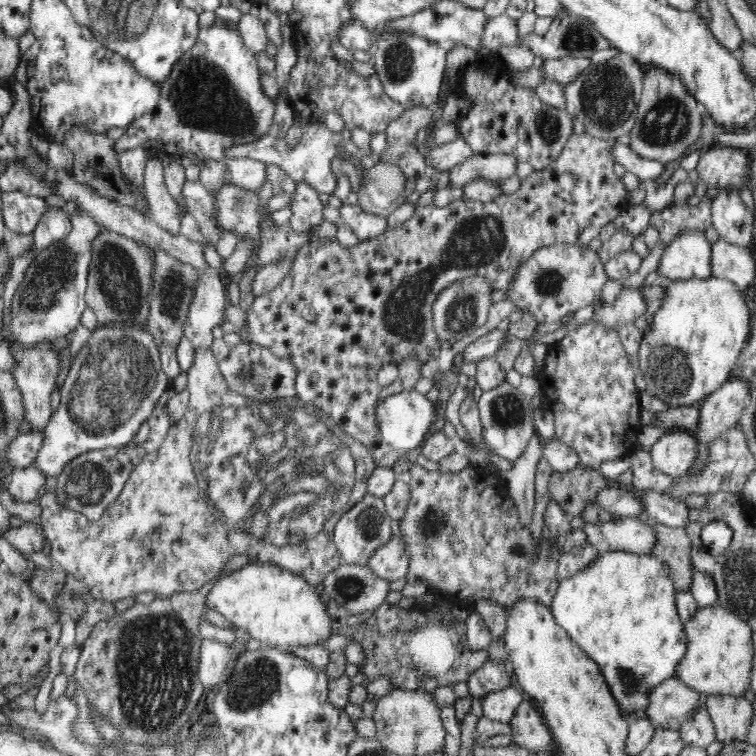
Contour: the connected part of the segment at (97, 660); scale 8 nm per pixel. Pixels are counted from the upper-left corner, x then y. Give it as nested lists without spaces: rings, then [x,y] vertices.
[[[209,584],[194,592],[157,597],[150,604],[134,603],[124,612],[96,623],[80,646],[75,678],[82,685],[91,706],[99,714],[111,718],[125,742],[143,746],[172,742],[182,726],[190,720],[204,694],[205,685],[199,677],[199,652],[203,641],[199,626],[203,620],[206,596],[211,591],[212,586]]]

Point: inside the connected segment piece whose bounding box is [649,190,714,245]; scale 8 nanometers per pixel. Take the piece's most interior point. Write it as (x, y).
(672, 220)

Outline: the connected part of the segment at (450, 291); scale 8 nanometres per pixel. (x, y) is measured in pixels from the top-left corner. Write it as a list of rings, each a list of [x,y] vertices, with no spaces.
[[[478,275],[464,277],[442,289],[433,304],[434,329],[438,334],[439,343],[454,343],[479,330],[488,320],[489,310],[493,305],[490,296],[492,291],[490,281]]]

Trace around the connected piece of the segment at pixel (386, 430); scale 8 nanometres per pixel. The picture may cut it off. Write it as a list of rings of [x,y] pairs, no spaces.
[[[411,389],[391,395],[376,402],[376,423],[380,429],[383,440],[395,452],[403,453],[418,448],[425,442],[430,434],[430,426],[436,424],[438,413],[436,404],[428,401],[426,395]]]

